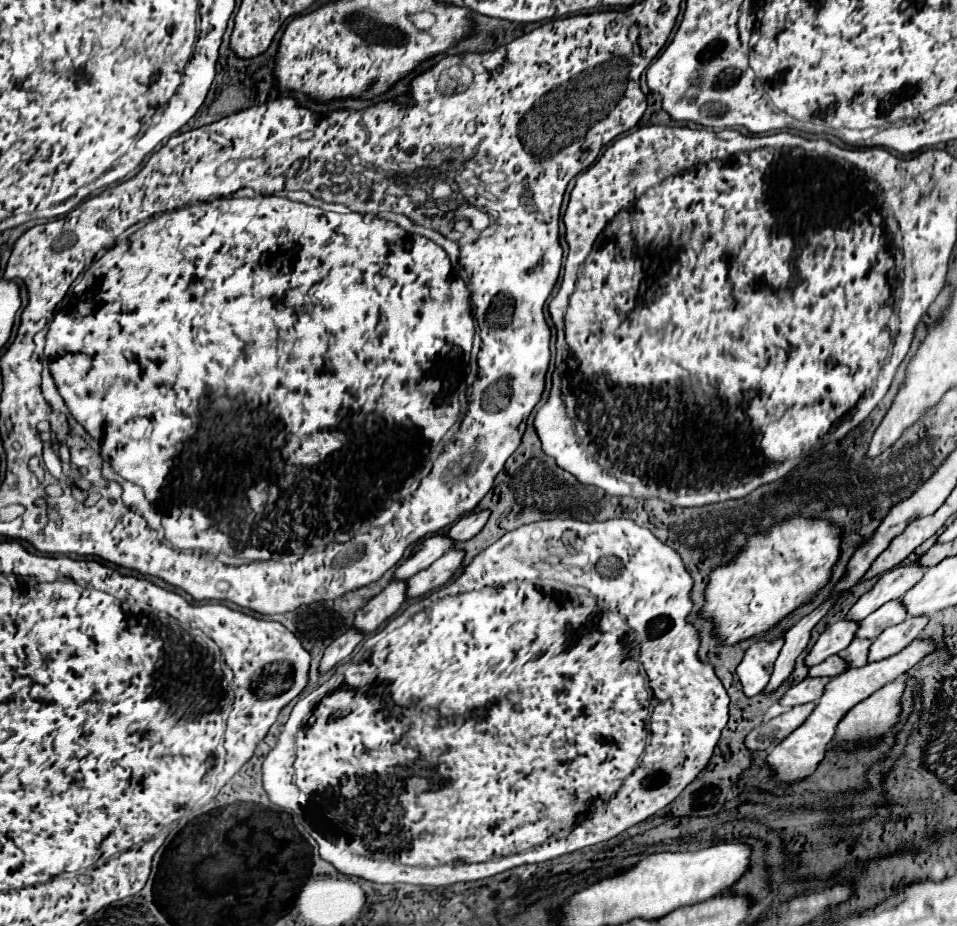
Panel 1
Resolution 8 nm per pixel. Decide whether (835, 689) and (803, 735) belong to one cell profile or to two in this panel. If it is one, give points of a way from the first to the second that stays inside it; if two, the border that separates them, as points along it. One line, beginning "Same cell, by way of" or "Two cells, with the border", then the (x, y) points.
Same cell, by way of (820, 709)

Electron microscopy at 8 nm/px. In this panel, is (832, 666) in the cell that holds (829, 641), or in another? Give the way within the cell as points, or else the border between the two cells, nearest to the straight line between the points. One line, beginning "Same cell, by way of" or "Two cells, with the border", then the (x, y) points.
Two cells, with the border (809, 667), (815, 666), (816, 664), (823, 662), (824, 660), (826, 660), (826, 658), (829, 658), (830, 656), (838, 655)

